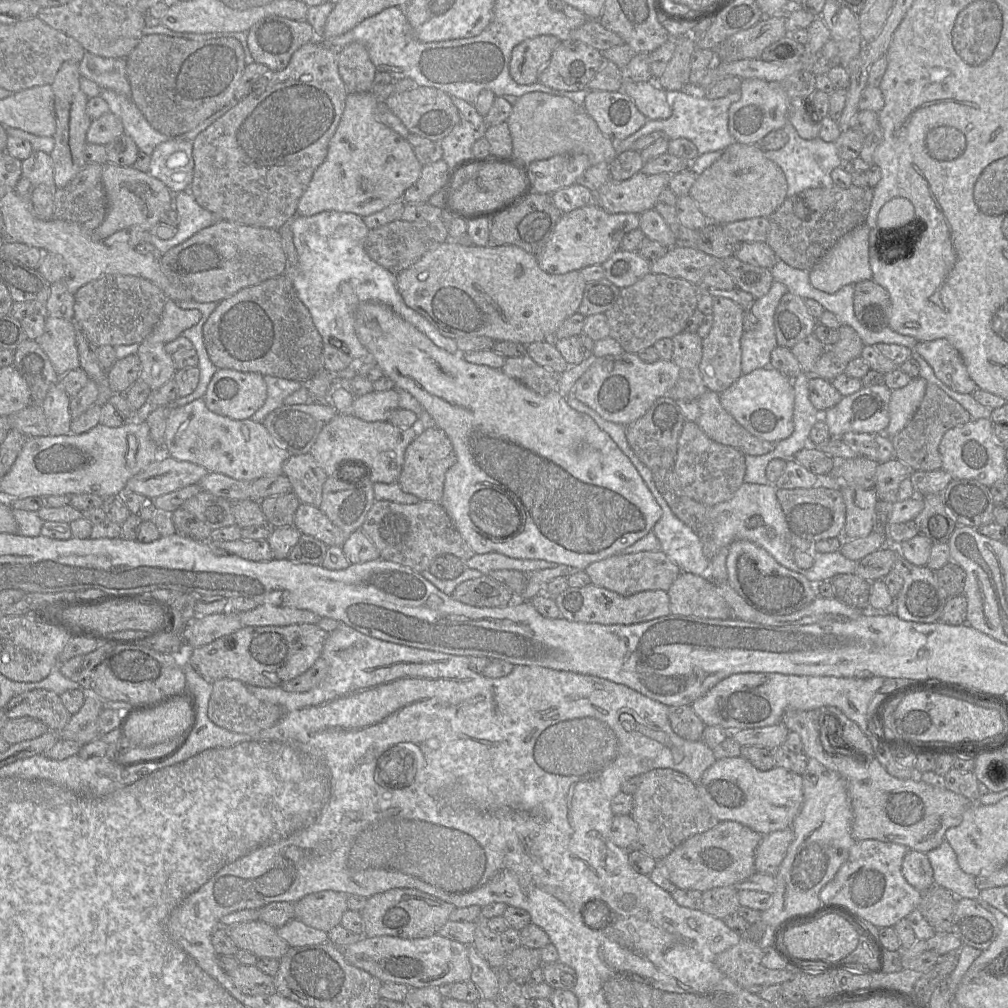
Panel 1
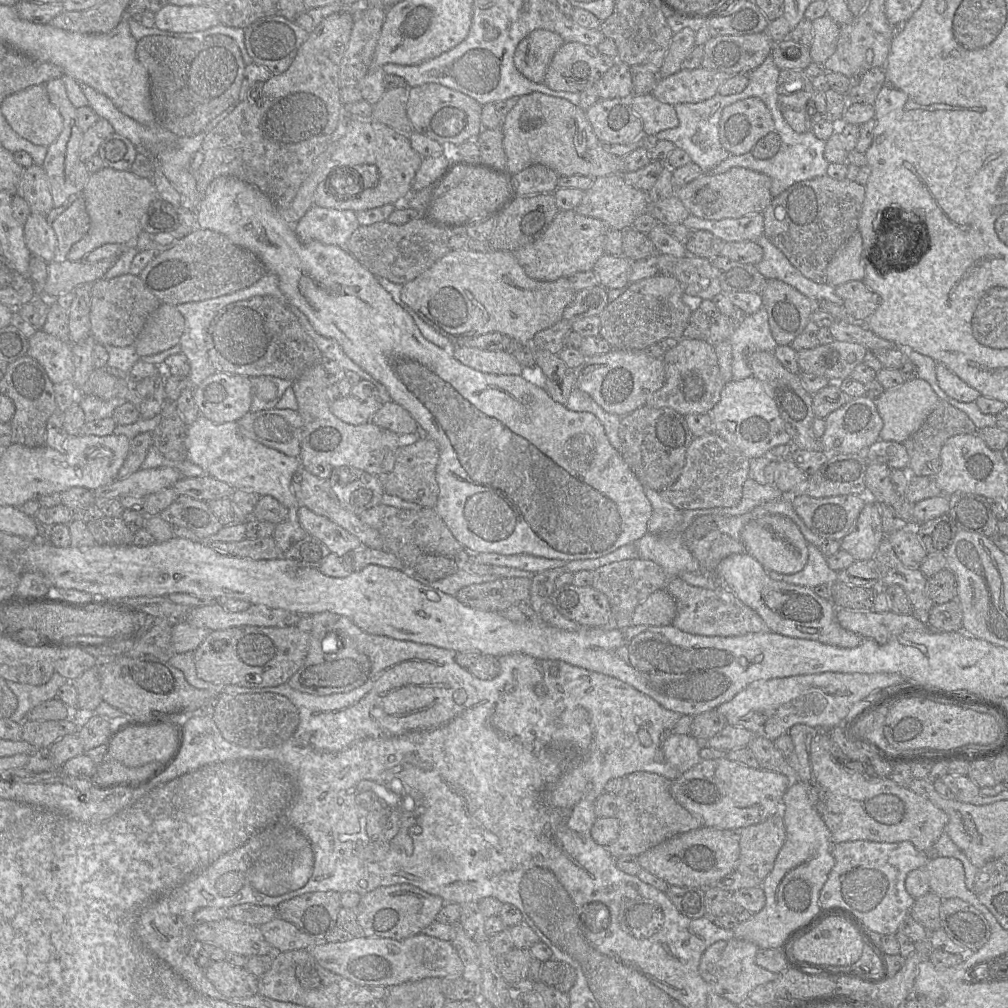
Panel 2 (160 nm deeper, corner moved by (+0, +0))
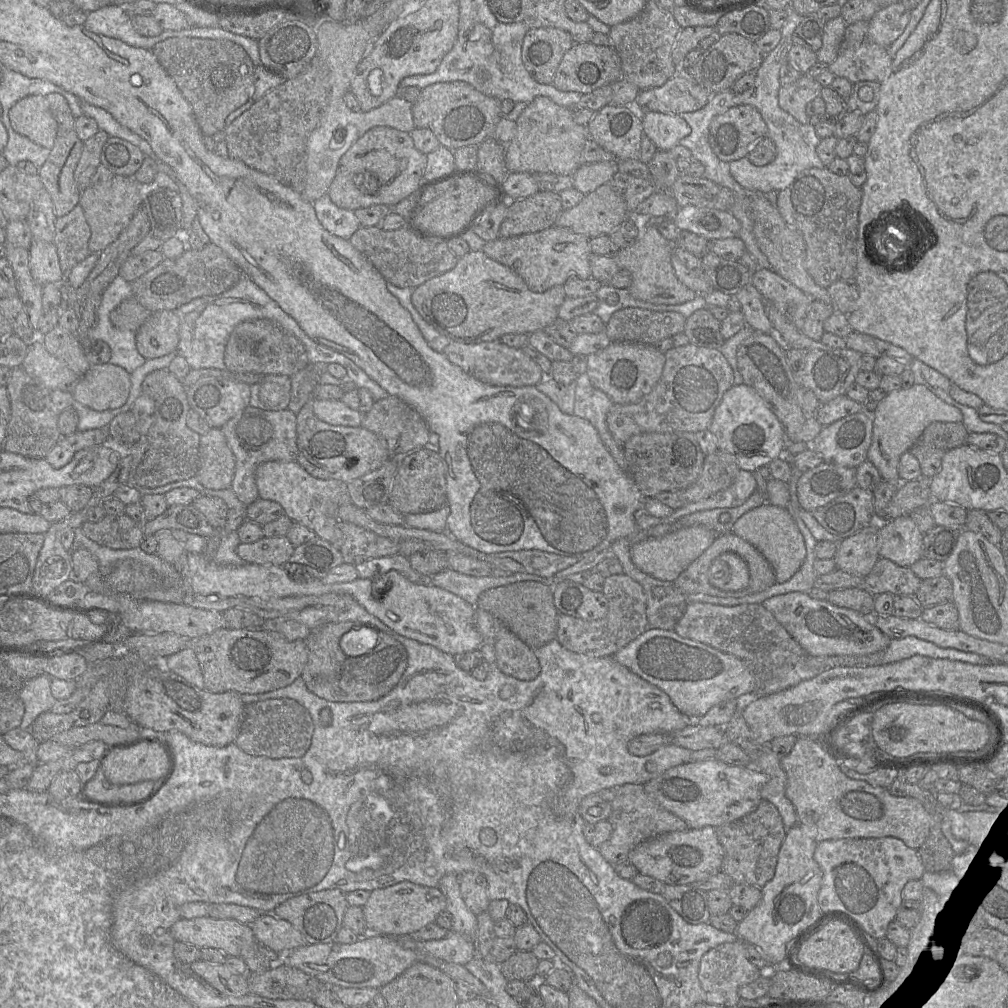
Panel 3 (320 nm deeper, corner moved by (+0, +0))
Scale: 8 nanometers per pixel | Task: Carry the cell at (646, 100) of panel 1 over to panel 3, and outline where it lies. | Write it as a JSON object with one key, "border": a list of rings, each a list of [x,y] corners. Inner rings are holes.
{"border":[[[644,112],[642,123],[643,133],[649,137],[659,151],[669,151],[691,132],[688,123],[677,114]]]}

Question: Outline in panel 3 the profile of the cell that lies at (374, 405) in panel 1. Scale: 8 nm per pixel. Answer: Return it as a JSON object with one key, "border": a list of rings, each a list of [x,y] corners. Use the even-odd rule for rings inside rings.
{"border":[[[313,400],[313,411],[317,418],[332,425],[359,427],[363,414],[341,400]]]}

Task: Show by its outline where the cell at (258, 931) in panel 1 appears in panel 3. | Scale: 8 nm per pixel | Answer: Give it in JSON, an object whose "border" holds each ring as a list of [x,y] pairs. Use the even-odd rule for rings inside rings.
{"border":[[[209,916],[193,919],[181,918],[171,927],[176,941],[203,947],[217,948],[227,956],[240,956],[244,949],[257,942],[250,925],[235,919]]]}

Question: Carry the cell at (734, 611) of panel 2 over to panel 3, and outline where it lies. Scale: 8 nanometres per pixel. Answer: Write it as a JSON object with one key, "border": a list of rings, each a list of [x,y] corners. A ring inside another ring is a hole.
{"border":[[[689,603],[673,631],[746,662],[758,679],[757,696],[775,694],[814,678],[806,665],[807,652],[762,604],[720,606]]]}

